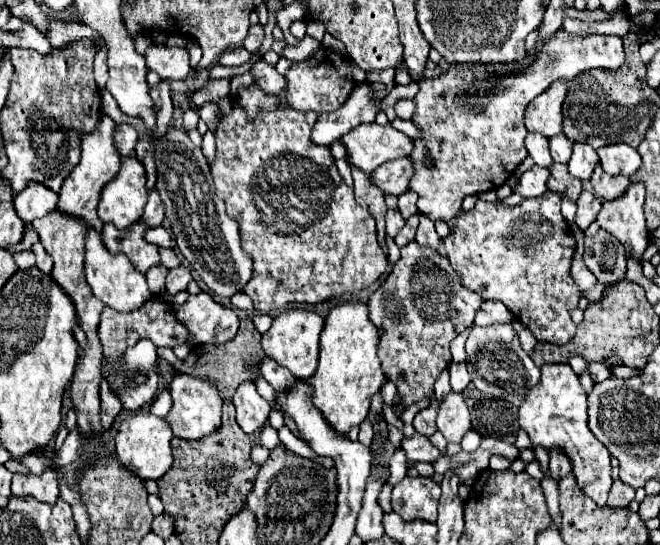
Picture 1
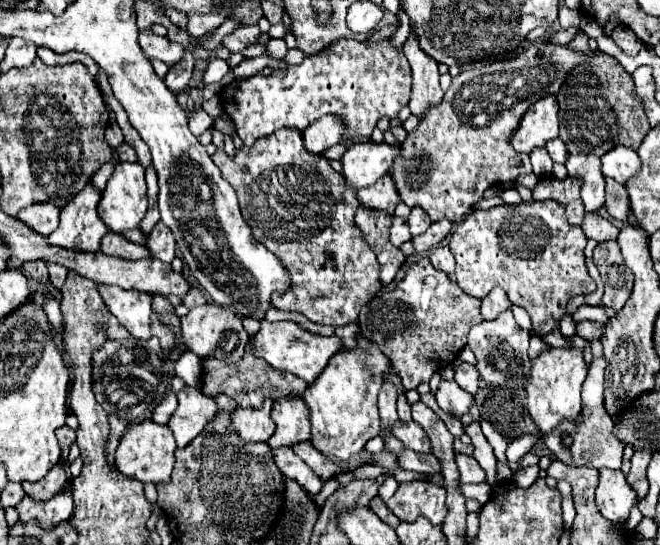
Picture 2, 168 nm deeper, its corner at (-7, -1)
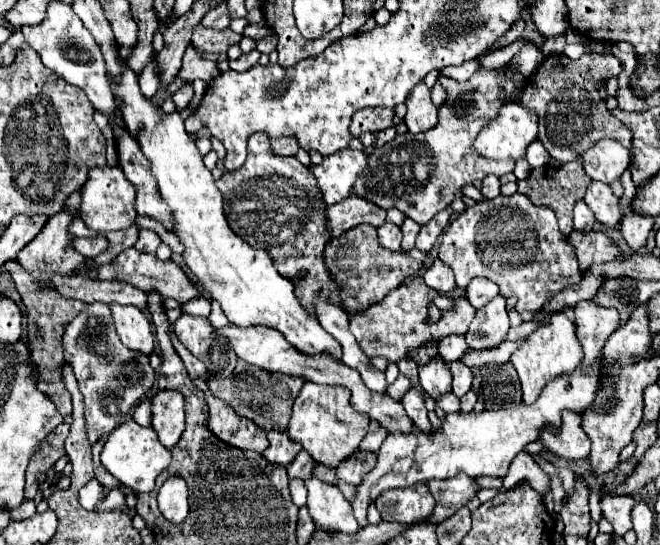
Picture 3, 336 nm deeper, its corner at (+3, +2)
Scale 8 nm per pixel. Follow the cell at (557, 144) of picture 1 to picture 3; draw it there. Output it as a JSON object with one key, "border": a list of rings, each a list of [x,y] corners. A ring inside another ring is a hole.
{"border":[[[534,141],[526,149],[526,161],[530,163],[530,167],[544,167],[544,165],[548,165],[550,155],[548,155],[548,151],[544,151],[544,145],[540,141]]]}

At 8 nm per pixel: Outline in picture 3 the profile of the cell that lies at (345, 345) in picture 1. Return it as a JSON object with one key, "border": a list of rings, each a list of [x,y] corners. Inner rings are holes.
{"border":[[[306,381],[300,395],[296,397],[288,433],[292,439],[300,441],[302,447],[320,463],[326,467],[338,467],[352,451],[358,449],[358,443],[368,433],[368,415],[358,413],[348,403],[350,395],[344,391],[344,387],[330,387],[330,385],[318,385],[312,381]]]}

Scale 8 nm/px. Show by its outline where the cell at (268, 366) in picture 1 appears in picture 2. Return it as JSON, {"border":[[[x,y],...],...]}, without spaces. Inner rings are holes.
{"border":[[[280,398],[274,404],[272,420],[276,422],[276,432],[268,440],[272,448],[308,442],[310,440],[310,420],[302,398]]]}

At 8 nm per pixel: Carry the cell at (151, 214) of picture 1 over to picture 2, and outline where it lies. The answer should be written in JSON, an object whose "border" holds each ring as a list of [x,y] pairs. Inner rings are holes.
{"border":[[[158,222],[152,230],[152,234],[148,234],[146,248],[150,250],[150,254],[154,258],[158,258],[162,262],[172,262],[172,258],[176,256],[176,240],[162,222]]]}

